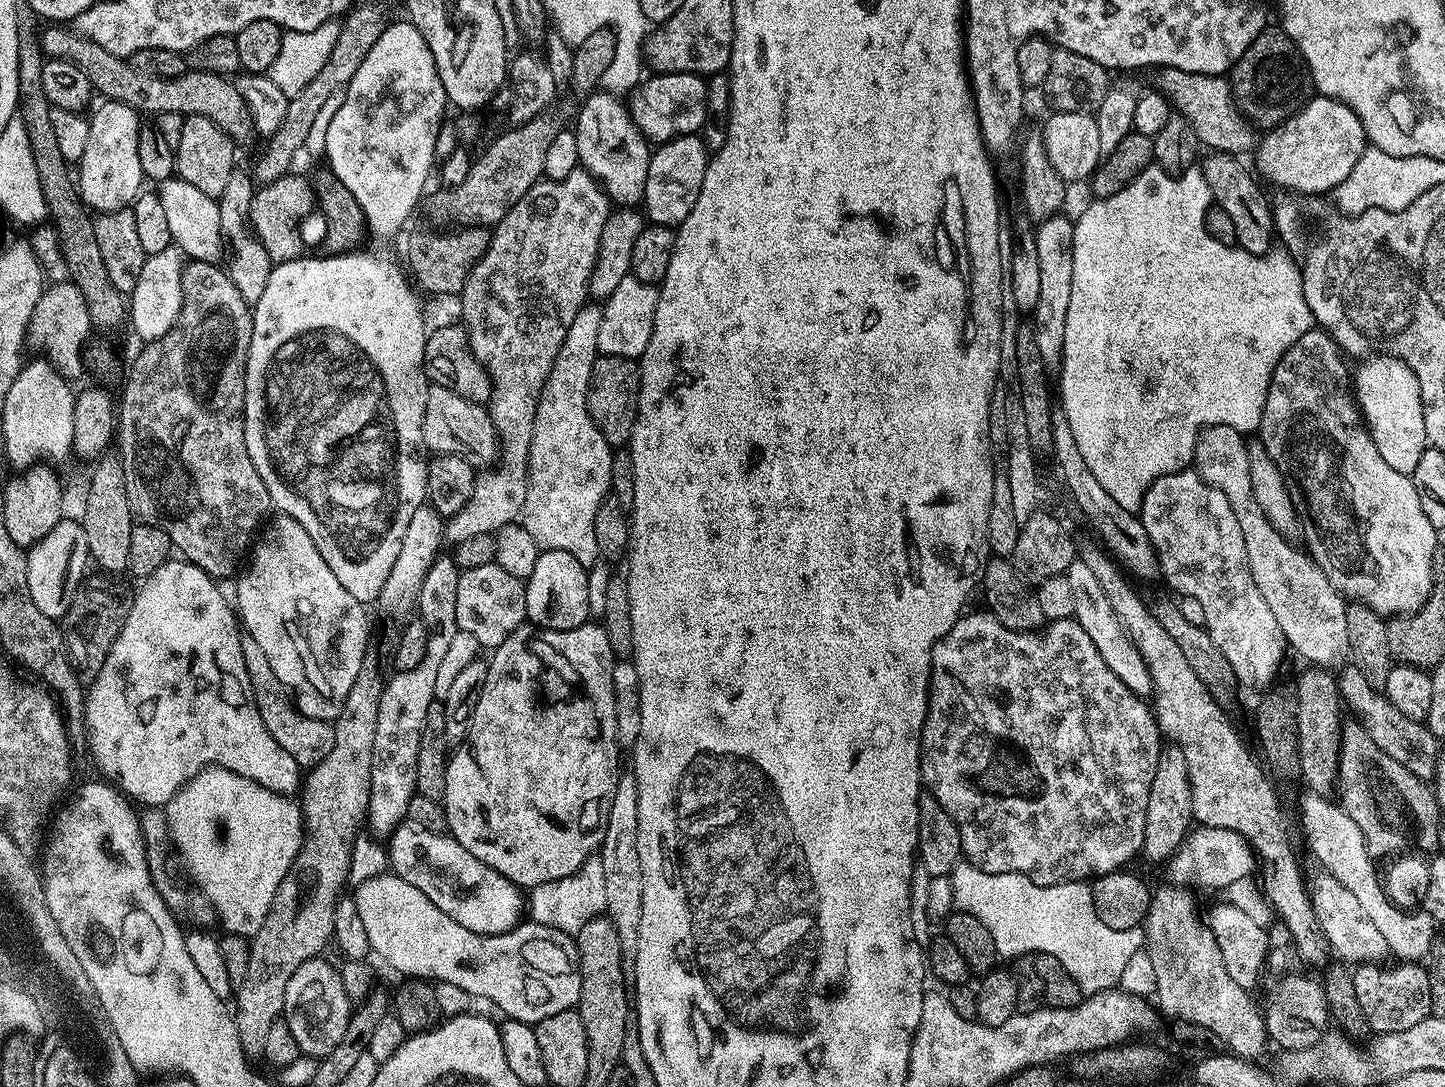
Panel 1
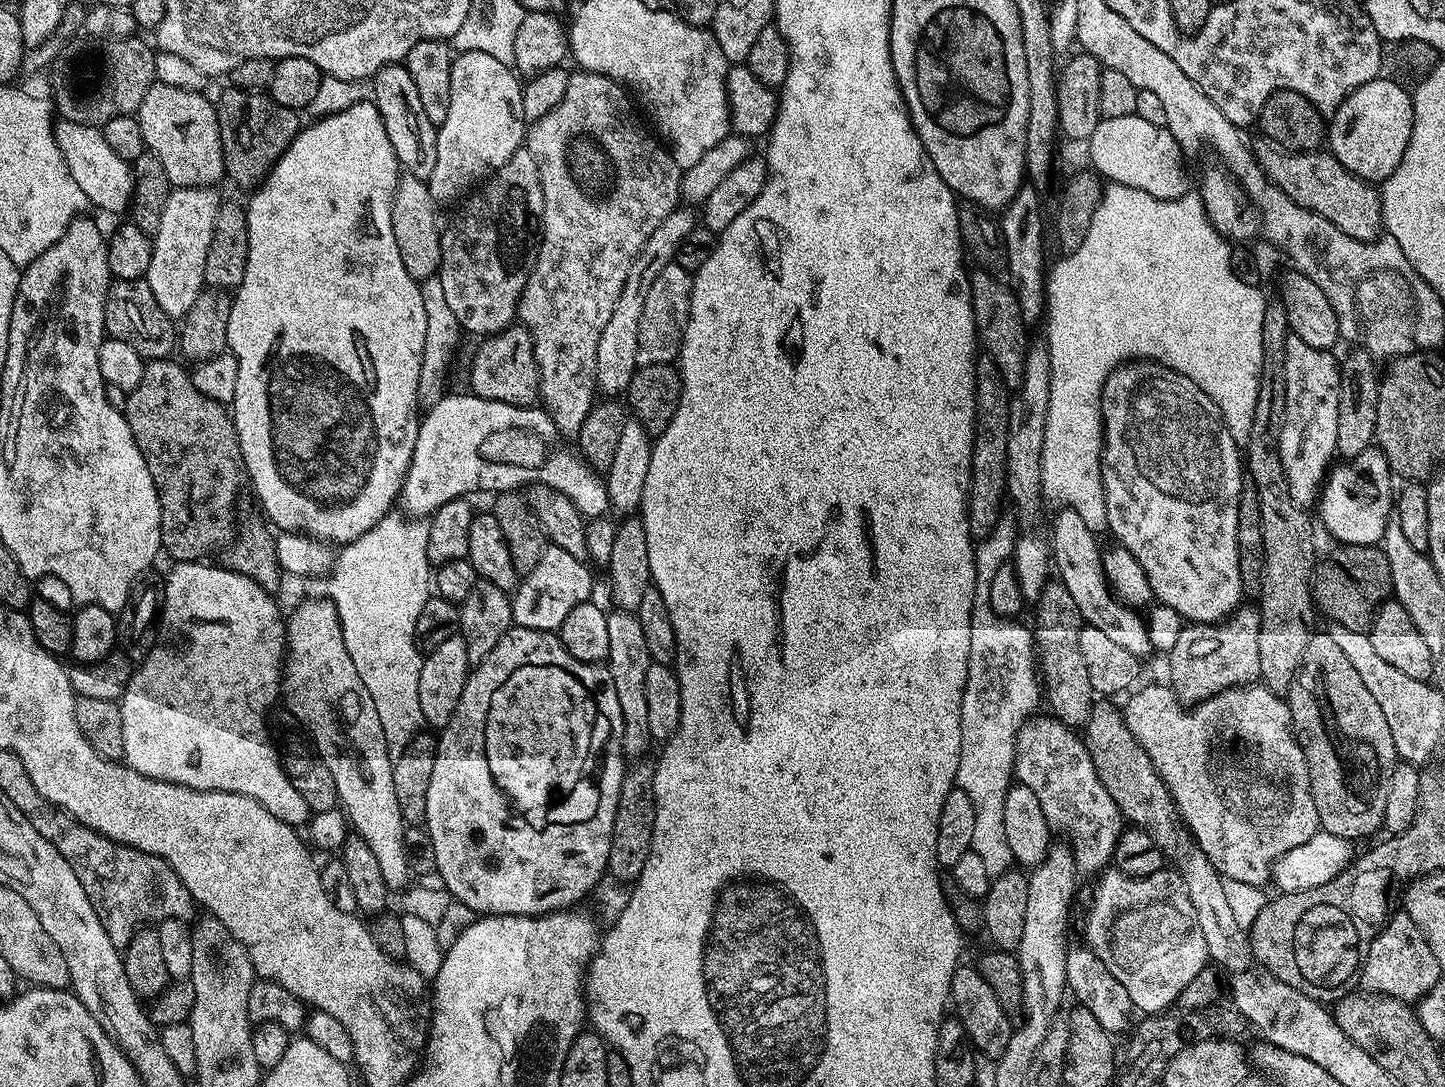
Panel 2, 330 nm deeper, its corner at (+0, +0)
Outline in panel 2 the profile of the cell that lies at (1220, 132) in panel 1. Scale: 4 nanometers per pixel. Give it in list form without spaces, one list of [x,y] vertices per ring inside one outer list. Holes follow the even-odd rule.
[[[1260,138],[1260,141],[1255,141],[1254,155],[1268,179],[1298,206],[1334,222],[1338,230],[1350,234],[1352,238],[1375,240],[1381,235],[1382,217],[1377,185],[1346,170],[1346,166],[1342,166],[1331,151],[1289,152],[1267,138]]]

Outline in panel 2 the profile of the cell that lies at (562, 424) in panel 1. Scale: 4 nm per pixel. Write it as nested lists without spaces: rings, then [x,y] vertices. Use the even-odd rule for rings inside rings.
[[[677,206],[673,212],[666,214],[654,234],[642,246],[638,258],[630,266],[630,274],[626,274],[626,282],[622,286],[622,294],[618,294],[618,302],[614,306],[614,314],[610,314],[610,322],[602,329],[602,338],[598,338],[598,358],[596,359],[596,386],[605,397],[616,398],[627,393],[630,382],[637,370],[638,358],[638,322],[642,322],[642,306],[646,306],[646,294],[654,278],[662,271],[662,266],[673,263],[680,243],[690,234],[690,230],[698,227],[698,216],[691,207]]]

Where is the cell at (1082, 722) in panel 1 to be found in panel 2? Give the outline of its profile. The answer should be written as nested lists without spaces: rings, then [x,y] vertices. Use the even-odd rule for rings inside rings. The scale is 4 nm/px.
[[[1051,714],[1029,716],[1017,732],[1012,770],[1019,783],[1030,786],[1030,790],[1038,794],[1038,802],[1049,825],[1056,827],[1057,824],[1068,831],[1066,840],[1072,856],[1080,862],[1083,861],[1084,848],[1111,857],[1126,827],[1126,819],[1099,780],[1086,744],[1076,735],[1073,729]]]

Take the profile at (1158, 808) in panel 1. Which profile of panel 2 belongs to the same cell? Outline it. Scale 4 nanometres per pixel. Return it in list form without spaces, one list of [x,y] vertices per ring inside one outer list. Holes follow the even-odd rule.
[[[1240,606],[1231,616],[1214,624],[1189,623],[1184,626],[1178,634],[1178,642],[1166,652],[1167,679],[1178,699],[1191,706],[1227,688],[1257,683],[1260,680],[1259,633],[1260,610],[1256,606]]]

